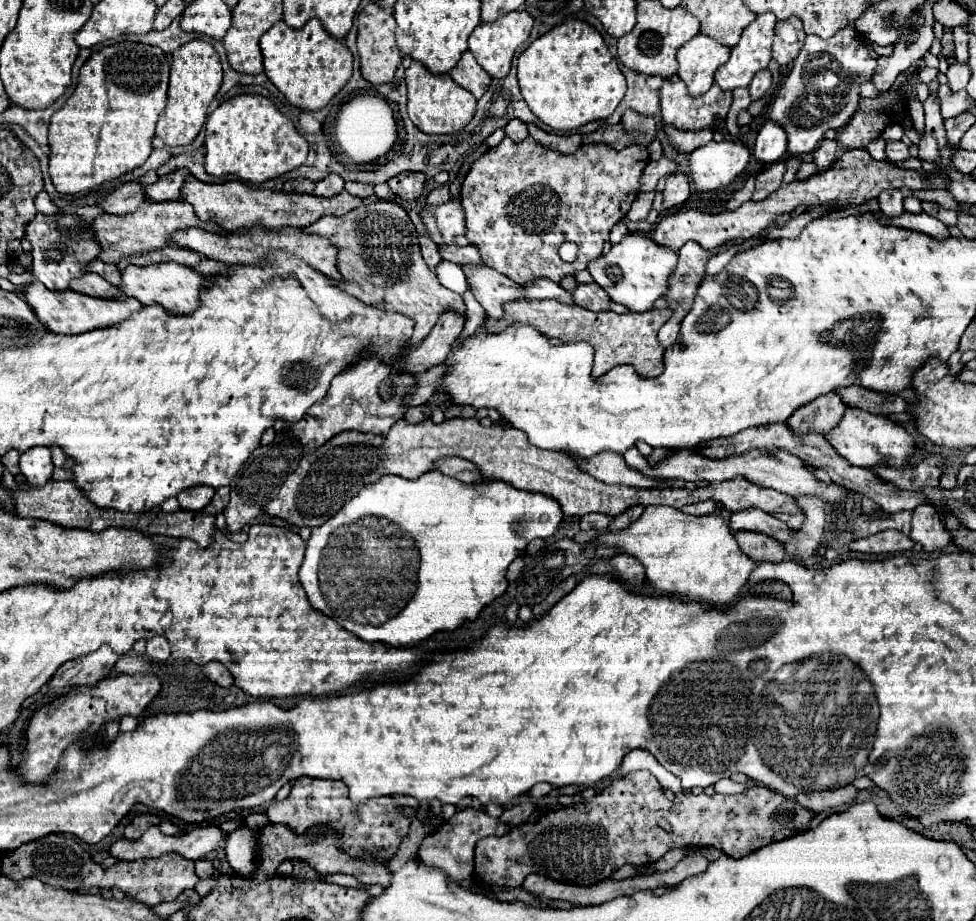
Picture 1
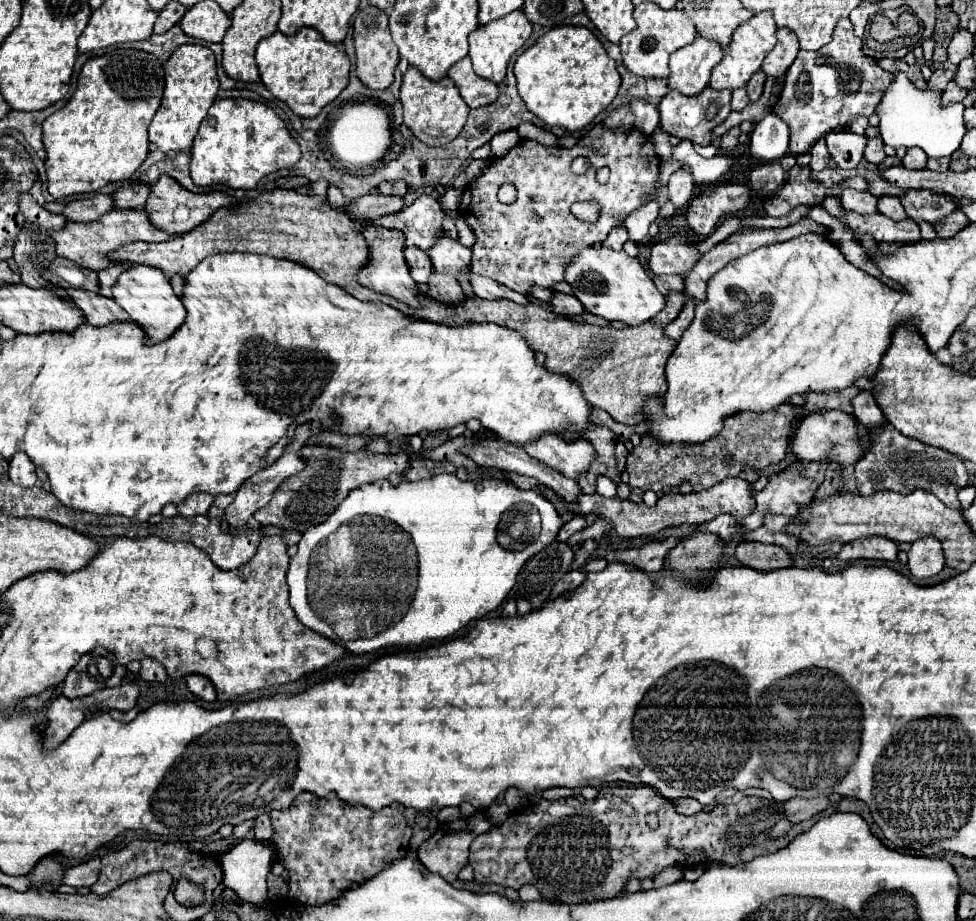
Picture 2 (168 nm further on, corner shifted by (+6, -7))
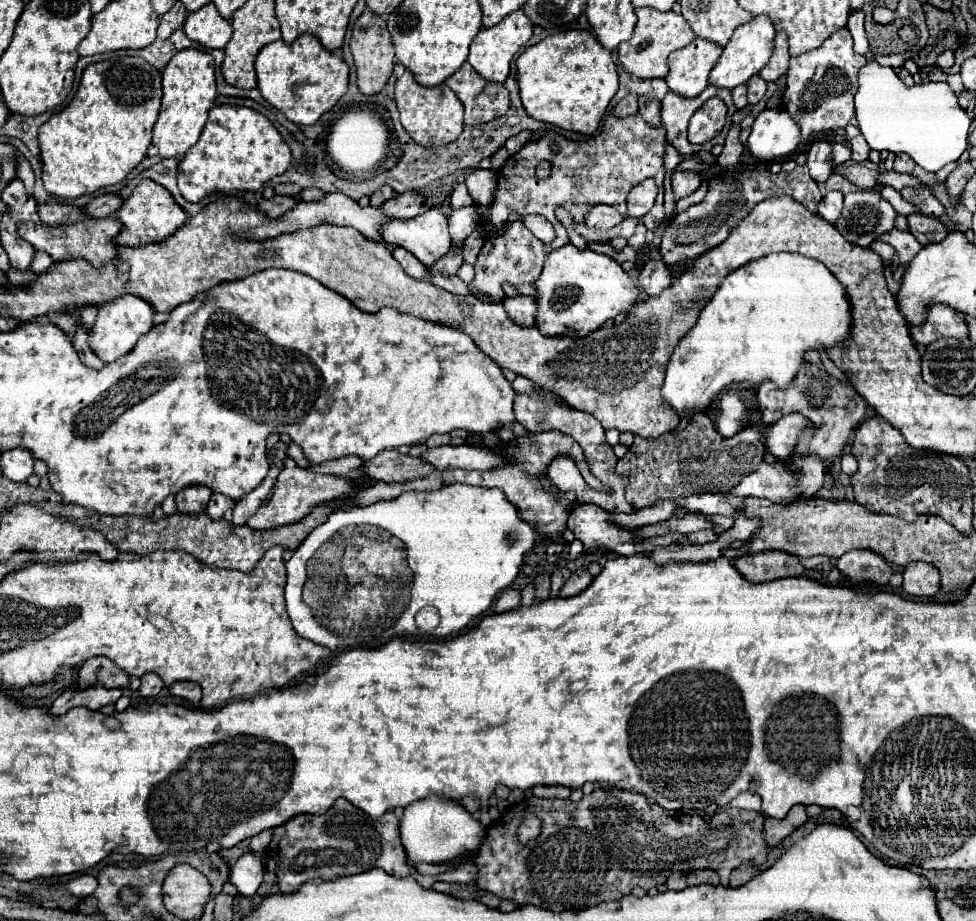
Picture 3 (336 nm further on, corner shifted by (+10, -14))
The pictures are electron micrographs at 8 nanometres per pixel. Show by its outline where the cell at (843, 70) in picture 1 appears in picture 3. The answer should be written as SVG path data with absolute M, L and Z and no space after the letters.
M846 27L838 29L814 51L790 59L790 69L786 73L786 91L782 101L788 115L800 127L802 143L808 141L812 133L844 129L856 117L854 91L858 87L858 71L864 65L866 59L864 55L854 53L852 35Z

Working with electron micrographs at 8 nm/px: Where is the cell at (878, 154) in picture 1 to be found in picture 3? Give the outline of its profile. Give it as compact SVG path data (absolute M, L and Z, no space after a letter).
M834 143L832 145L832 161L834 165L846 165L850 163L850 157L852 157L852 151L846 143Z

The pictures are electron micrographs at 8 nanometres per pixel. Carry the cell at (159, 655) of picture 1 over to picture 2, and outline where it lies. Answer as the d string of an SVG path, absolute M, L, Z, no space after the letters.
M144 658L142 668L140 668L140 678L146 680L146 682L164 682L166 680L166 670L156 660Z

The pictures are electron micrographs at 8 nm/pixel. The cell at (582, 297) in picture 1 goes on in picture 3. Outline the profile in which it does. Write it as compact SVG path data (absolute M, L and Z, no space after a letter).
M516 295L516 297L506 297L504 299L504 307L508 311L508 315L514 319L514 323L518 325L536 325L536 313L538 313L538 301L534 297L524 297L524 295Z

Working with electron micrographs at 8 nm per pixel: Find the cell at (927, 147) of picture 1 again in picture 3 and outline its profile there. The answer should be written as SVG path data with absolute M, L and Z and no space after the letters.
M898 153L896 155L896 161L894 161L894 171L896 173L908 173L908 175L912 175L914 167L916 167L916 163L912 161L912 157L908 157L906 153Z

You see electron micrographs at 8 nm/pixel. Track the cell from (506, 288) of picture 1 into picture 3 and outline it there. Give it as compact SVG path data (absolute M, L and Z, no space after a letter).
M430 207L412 219L390 219L382 237L388 245L408 249L428 267L452 247L446 217L436 207Z

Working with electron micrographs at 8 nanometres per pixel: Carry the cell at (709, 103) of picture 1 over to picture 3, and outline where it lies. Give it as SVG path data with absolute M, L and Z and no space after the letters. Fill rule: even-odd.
M706 87L698 97L694 97L694 99L686 99L686 97L680 97L680 95L672 95L672 93L666 93L666 97L662 99L662 113L660 113L660 117L662 117L662 125L664 125L664 129L666 129L666 137L668 137L668 143L672 145L672 147L676 147L676 151L680 153L680 155L694 155L694 153L698 153L698 151L710 151L712 149L712 145L716 145L716 143L724 143L724 139L726 139L726 133L728 133L728 129L730 129L730 117L734 115L734 111L736 111L736 107L734 107L734 103L732 103L732 95L730 95L730 91L726 91L726 89L718 89L718 87ZM710 97L720 97L724 103L726 103L726 107L728 107L728 119L726 119L726 125L724 125L724 131L718 135L718 137L714 137L712 141L708 141L708 143L702 143L702 145L692 145L690 141L688 141L688 121L690 121L690 117L694 115L694 111L698 109L698 107L702 107L702 103L704 101L708 101Z

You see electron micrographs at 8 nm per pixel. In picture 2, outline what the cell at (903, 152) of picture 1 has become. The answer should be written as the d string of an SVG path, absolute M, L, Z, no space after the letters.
M868 138L866 150L864 150L864 160L870 164L880 164L886 158L884 154L884 144L880 138Z

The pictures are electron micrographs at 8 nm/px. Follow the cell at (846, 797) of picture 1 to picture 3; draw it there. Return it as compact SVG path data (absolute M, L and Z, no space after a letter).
M794 805L790 815L786 815L784 819L772 819L766 817L764 823L764 835L766 835L766 843L768 847L776 847L784 837L788 837L794 829L798 829L802 823L806 823L808 815L806 815L806 805Z

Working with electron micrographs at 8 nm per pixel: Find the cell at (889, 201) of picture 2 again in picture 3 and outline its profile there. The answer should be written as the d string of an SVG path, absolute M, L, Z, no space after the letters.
M876 189L856 191L844 195L844 211L836 227L850 243L870 247L878 235L894 229L896 215L894 207Z

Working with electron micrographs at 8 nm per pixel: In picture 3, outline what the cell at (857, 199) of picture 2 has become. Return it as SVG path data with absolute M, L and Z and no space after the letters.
M830 191L824 195L824 199L818 203L818 215L822 215L826 221L836 223L844 209L844 193L842 191Z

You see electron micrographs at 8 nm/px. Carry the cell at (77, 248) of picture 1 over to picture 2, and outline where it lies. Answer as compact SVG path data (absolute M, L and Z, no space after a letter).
M26 192L26 194L20 194L20 212L24 214L26 218L26 224L24 228L20 230L16 242L14 242L14 260L20 268L20 278L22 278L22 284L26 284L28 288L56 288L52 286L50 282L46 282L42 278L42 270L46 268L46 264L50 260L54 260L54 240L48 236L50 230L60 230L64 228L66 224L66 218L60 216L60 214L52 214L48 212L46 208L38 206L36 200Z

